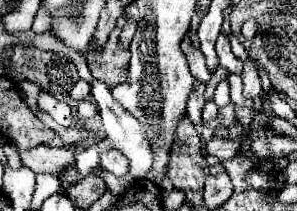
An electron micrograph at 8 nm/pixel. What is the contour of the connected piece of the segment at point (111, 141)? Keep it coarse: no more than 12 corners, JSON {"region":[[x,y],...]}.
{"region":[[93,82],[93,98],[105,126],[105,142],[89,150],[121,150],[131,178],[153,166],[151,140],[141,122]]}

